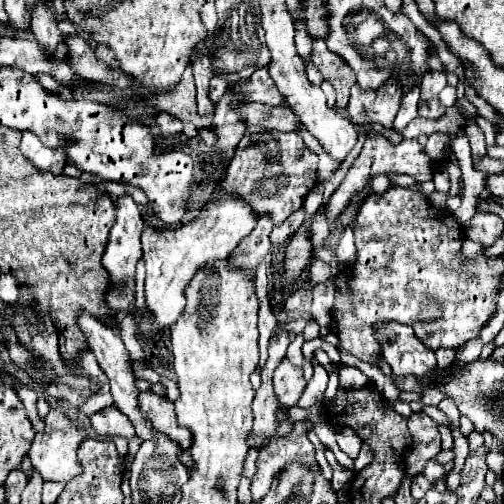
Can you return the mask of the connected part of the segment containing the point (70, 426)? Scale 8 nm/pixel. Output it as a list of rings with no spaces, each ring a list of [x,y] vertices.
[[[52,408],[44,422],[46,422],[46,430],[34,436],[28,456],[32,460],[32,466],[42,474],[44,480],[68,484],[72,478],[82,474],[82,464],[76,454],[78,454],[82,440],[88,436],[88,432],[82,424],[74,422],[64,408]]]

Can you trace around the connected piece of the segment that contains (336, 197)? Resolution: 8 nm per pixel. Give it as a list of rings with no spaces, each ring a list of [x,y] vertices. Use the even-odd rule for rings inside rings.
[[[368,130],[368,136],[366,136],[366,142],[364,142],[364,148],[362,148],[360,156],[354,160],[354,164],[348,170],[344,182],[338,186],[338,190],[330,198],[330,204],[326,206],[328,222],[332,222],[348,206],[348,200],[354,194],[358,194],[358,192],[364,190],[368,176],[372,176],[372,174],[386,174],[390,170],[394,170],[398,174],[408,174],[416,182],[424,182],[424,180],[432,180],[434,178],[434,172],[438,170],[438,164],[426,154],[426,150],[418,144],[418,140],[402,140],[400,144],[392,144],[382,134],[378,134],[374,130]]]

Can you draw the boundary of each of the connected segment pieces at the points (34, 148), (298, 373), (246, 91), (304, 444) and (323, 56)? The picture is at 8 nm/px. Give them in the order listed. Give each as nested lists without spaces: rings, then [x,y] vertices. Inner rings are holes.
[[[24,132],[22,134],[22,142],[20,142],[20,152],[40,170],[52,172],[52,174],[62,174],[64,166],[68,164],[66,158],[66,148],[70,146],[70,140],[62,140],[62,146],[58,148],[50,148],[44,146],[38,136]]]
[[[286,358],[274,370],[274,390],[282,406],[296,406],[302,392],[306,388],[306,380],[302,368],[290,364]]]
[[[268,68],[256,70],[250,80],[242,82],[236,88],[236,92],[242,94],[242,96],[246,96],[246,100],[268,104],[268,106],[278,106],[278,104],[284,102],[284,96],[278,92],[274,80],[268,74]]]
[[[290,434],[288,438],[280,438],[280,440],[274,440],[270,442],[266,448],[260,450],[258,454],[258,472],[254,474],[252,478],[252,500],[260,500],[268,490],[270,490],[270,484],[272,484],[272,476],[276,472],[280,472],[288,462],[306,462],[308,466],[318,466],[316,460],[314,460],[314,446],[310,440],[304,440],[302,434]]]
[[[312,38],[312,64],[322,72],[324,80],[330,82],[338,94],[336,108],[344,110],[348,104],[350,88],[356,84],[356,76],[352,68],[334,52],[330,52],[324,40]]]

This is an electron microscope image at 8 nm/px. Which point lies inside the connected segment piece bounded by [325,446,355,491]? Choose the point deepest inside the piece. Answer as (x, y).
(341, 477)

